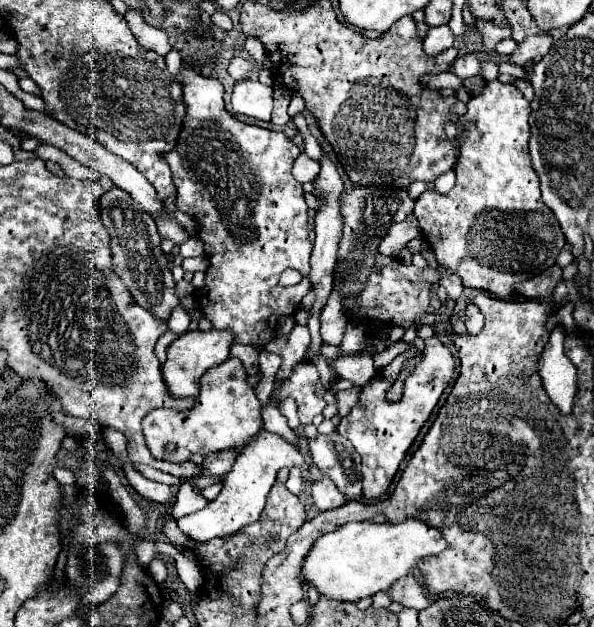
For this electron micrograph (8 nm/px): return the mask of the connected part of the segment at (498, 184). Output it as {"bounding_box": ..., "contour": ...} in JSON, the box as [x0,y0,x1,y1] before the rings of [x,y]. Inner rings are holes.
{"bounding_box":[413,79,565,299],"contour":[[[497,79],[495,81],[489,81],[485,83],[483,91],[479,95],[473,95],[467,103],[467,113],[457,121],[457,125],[463,127],[463,135],[459,139],[461,143],[461,157],[459,157],[459,163],[455,167],[455,173],[457,173],[457,183],[455,187],[447,193],[447,195],[439,195],[437,191],[425,191],[417,203],[415,203],[415,209],[413,209],[413,215],[417,217],[419,221],[419,227],[421,227],[421,233],[425,235],[431,251],[435,253],[435,259],[439,265],[447,267],[449,271],[457,273],[463,281],[463,287],[471,287],[471,289],[481,289],[481,291],[487,291],[499,299],[509,299],[513,295],[513,285],[517,281],[525,281],[537,273],[541,273],[541,269],[549,269],[549,265],[553,265],[557,261],[557,255],[559,251],[563,249],[565,245],[565,235],[553,215],[553,211],[543,203],[541,199],[541,191],[539,191],[539,177],[531,165],[531,155],[529,155],[529,101],[525,97],[521,97],[521,91],[515,89],[515,85],[511,83],[499,83]]]}

